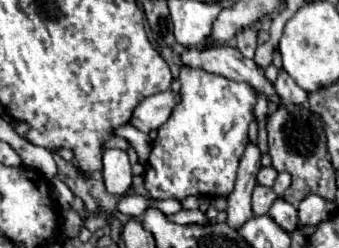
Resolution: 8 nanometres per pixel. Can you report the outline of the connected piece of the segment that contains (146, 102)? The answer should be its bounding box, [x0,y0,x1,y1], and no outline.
[130,90,178,132]

